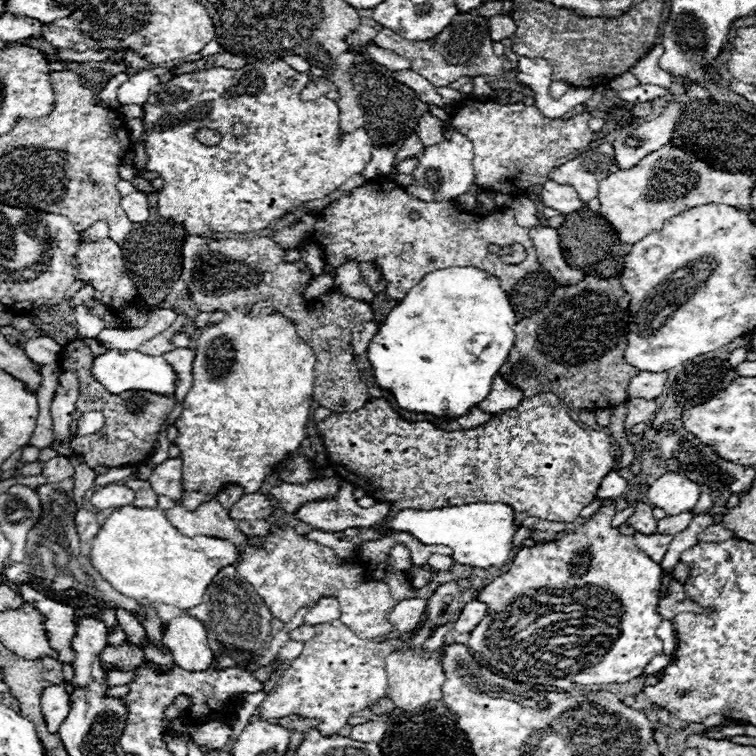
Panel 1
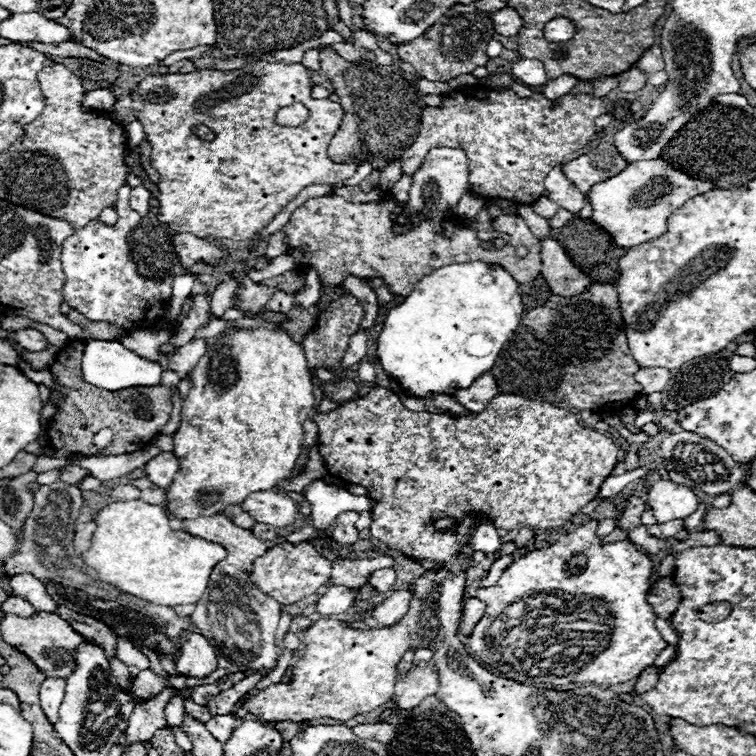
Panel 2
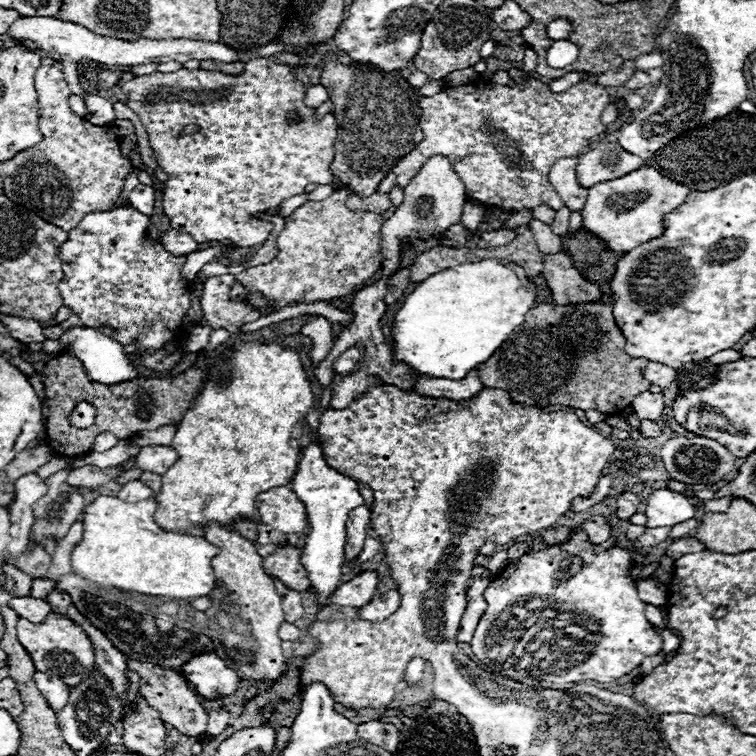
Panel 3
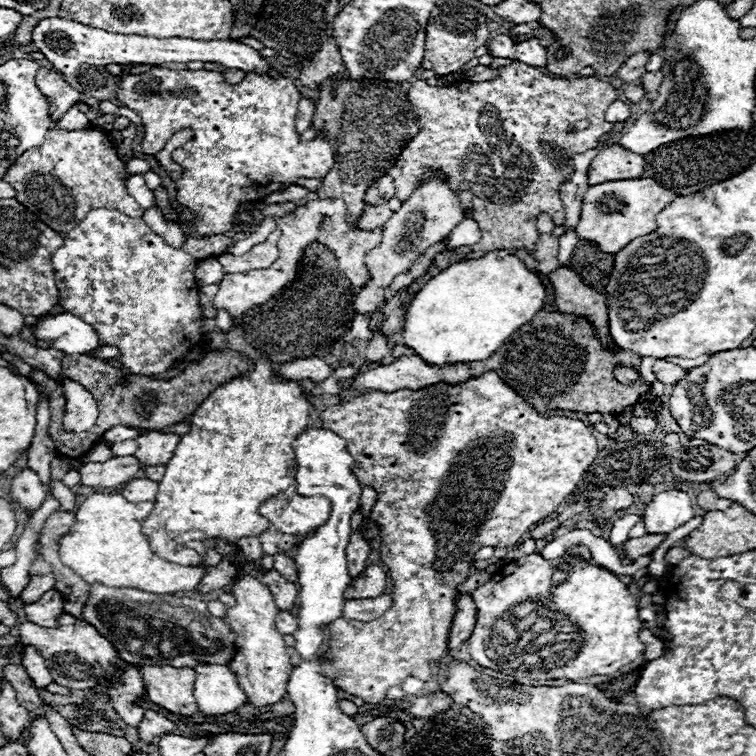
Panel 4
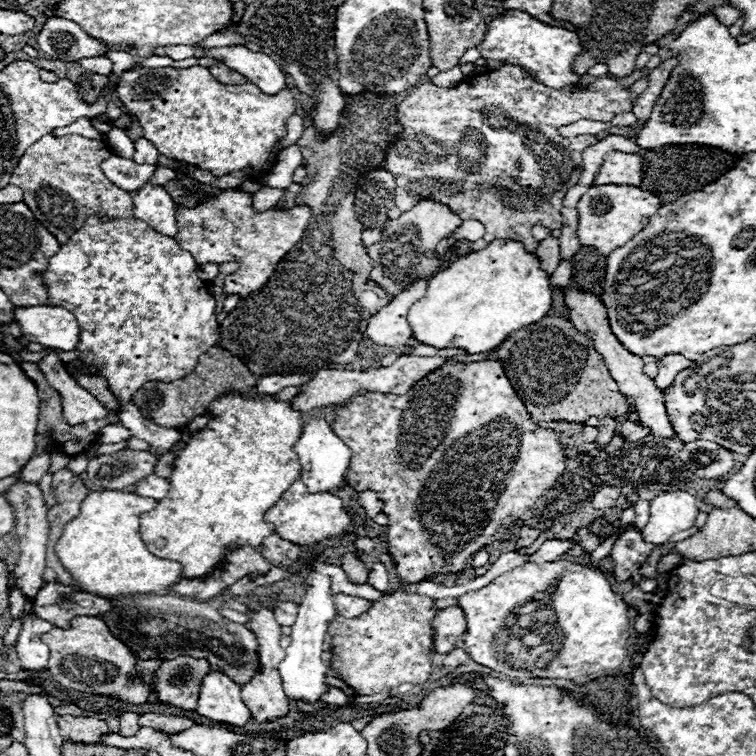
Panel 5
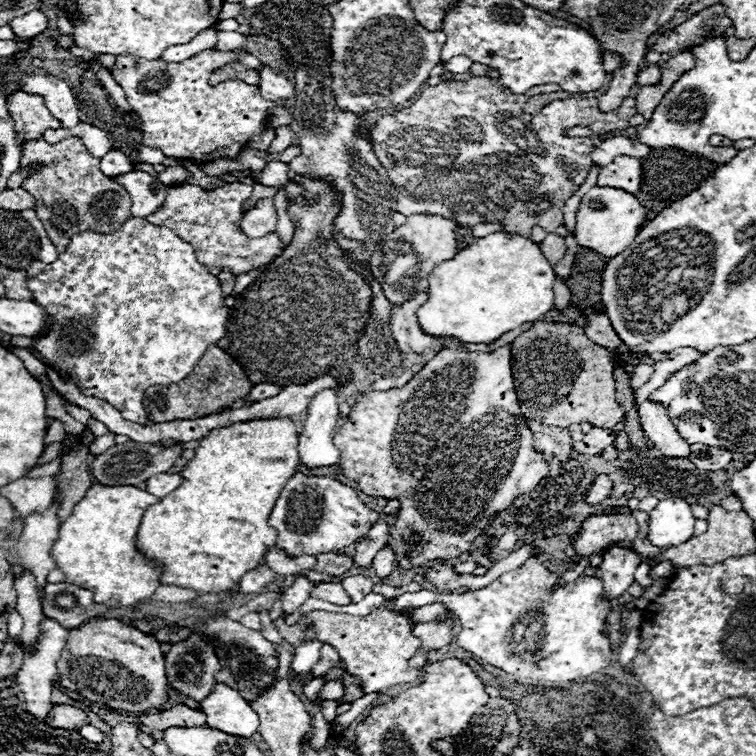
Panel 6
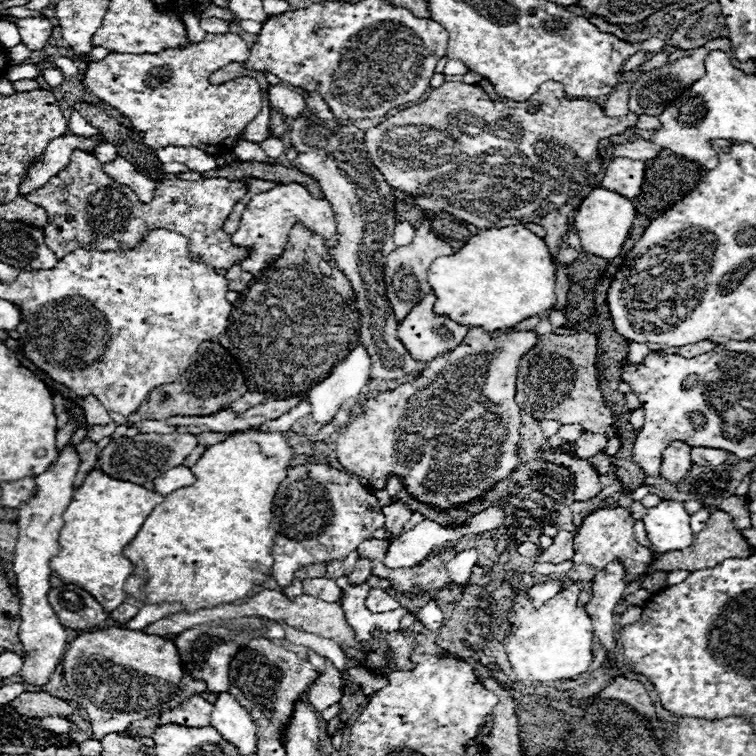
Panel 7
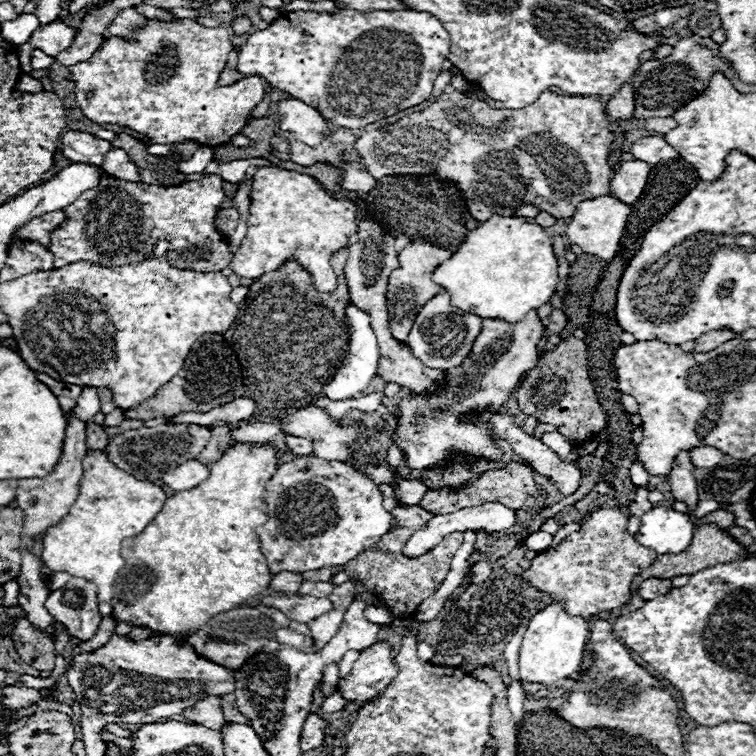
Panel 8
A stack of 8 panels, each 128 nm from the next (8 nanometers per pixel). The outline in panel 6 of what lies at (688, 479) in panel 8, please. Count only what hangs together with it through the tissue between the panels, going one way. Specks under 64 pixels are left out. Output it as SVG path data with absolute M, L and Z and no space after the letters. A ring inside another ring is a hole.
M650 400L642 402L638 406L640 424L646 432L648 440L666 456L666 458L688 458L690 444L680 438L674 424L668 420L666 410L660 404L654 404Z

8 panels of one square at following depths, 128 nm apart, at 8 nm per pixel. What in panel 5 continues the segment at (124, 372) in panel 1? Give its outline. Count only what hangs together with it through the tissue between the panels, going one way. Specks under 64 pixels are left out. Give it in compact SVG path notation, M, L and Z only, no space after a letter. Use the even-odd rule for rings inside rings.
M16 306L14 322L20 324L22 336L28 342L38 342L44 348L60 348L70 352L78 344L80 326L76 318L56 306Z

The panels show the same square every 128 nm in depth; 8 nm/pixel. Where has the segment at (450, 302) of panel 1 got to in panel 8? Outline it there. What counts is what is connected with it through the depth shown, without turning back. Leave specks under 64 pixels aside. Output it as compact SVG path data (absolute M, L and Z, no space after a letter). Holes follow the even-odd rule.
M494 214L468 232L458 252L436 268L432 280L446 288L456 308L480 314L480 318L518 322L554 296L558 262L552 252L550 236L534 218Z

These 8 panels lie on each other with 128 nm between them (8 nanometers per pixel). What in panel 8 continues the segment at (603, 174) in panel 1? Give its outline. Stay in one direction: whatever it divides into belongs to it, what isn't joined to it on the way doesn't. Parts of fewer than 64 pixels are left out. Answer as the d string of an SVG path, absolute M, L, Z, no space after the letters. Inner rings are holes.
M630 160L622 162L614 172L616 174L612 178L610 190L614 192L616 198L632 206L644 192L644 186L650 176L650 166L642 160Z

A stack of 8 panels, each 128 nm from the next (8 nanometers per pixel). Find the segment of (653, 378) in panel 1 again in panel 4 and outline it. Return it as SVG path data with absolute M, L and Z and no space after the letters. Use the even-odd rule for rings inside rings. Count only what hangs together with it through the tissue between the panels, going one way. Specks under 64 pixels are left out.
M656 360L656 364L654 364L652 370L654 370L656 378L658 378L662 384L666 384L666 386L674 386L674 384L686 374L686 370L684 370L682 366L672 364L672 362L668 362L668 360Z

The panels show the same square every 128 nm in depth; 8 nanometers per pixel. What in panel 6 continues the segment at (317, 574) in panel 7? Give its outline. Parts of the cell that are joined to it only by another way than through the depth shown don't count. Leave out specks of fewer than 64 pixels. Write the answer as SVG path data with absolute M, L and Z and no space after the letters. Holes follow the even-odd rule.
M276 546L268 550L266 554L266 564L278 574L278 576L302 576L304 572L310 572L316 568L316 558L314 556L298 556L298 558L288 558L282 550Z

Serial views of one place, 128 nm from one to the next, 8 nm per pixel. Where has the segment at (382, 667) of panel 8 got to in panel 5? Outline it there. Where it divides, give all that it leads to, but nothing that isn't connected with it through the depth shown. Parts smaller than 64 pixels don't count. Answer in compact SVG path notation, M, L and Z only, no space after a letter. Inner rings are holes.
M458 606L440 610L436 618L432 618L432 630L434 630L434 654L448 654L450 650L456 648L454 644L466 632L464 612L460 612Z

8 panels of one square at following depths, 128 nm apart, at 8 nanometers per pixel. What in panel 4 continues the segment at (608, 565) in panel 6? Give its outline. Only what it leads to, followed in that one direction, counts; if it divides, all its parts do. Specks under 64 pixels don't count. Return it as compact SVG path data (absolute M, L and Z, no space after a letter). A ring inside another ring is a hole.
M646 534L642 538L628 538L624 544L622 544L622 552L628 560L636 560L644 554L650 554L652 550L656 550L660 544L664 542L664 536L662 534Z

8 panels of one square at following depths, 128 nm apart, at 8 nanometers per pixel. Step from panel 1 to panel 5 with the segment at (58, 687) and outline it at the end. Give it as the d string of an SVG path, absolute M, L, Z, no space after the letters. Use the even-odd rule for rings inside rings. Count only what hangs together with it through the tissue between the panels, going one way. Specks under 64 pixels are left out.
M34 612L22 620L22 630L16 642L16 654L22 668L46 670L50 652L48 652L48 646L40 640L40 636L46 634L48 630L52 630L52 624L40 620Z

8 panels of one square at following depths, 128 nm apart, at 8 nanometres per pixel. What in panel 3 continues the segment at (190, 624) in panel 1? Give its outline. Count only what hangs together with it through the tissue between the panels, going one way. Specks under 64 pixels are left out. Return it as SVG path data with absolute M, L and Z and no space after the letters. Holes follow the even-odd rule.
M198 654L186 662L180 672L196 686L204 700L216 702L238 690L240 678L236 670L226 668L216 654Z

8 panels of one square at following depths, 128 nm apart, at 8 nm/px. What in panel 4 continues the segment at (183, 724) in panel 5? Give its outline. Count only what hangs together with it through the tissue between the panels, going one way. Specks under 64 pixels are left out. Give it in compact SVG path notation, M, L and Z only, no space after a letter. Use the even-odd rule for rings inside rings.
M146 710L140 726L138 726L138 734L140 734L140 740L144 742L152 742L154 736L162 736L162 734L170 734L172 730L176 730L178 726L168 720L166 716L162 716L160 712L154 712L154 710Z

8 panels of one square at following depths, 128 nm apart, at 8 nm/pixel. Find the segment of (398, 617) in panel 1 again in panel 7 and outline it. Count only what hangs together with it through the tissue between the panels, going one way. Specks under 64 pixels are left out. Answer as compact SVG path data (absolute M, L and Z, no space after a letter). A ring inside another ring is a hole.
M312 578L312 580L304 580L304 594L322 598L326 602L336 602L342 590L330 578Z

